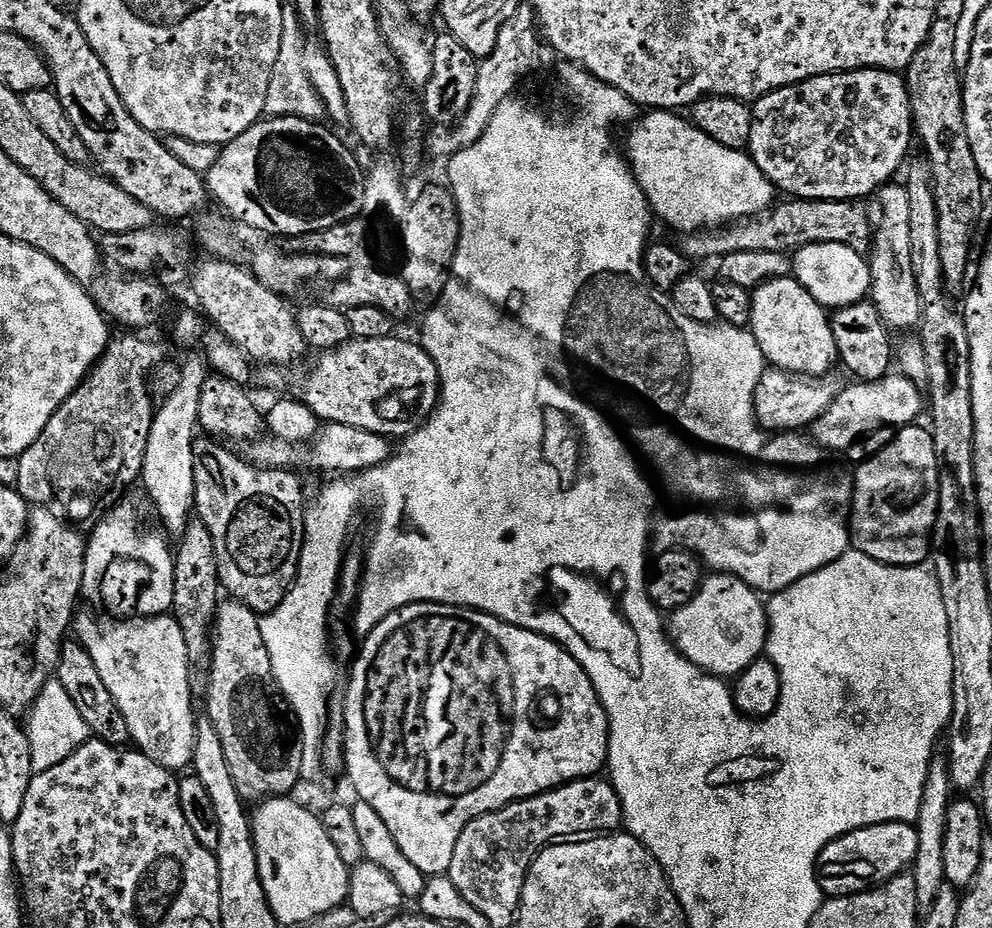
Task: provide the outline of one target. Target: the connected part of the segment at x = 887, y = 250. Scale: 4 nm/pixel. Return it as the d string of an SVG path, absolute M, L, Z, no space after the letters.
M903 183L884 185L878 193L880 220L875 221L872 233L870 267L872 291L870 299L878 314L888 323L889 329L904 334L920 323L922 302L918 294L918 282L914 272L914 254L910 254L910 198Z

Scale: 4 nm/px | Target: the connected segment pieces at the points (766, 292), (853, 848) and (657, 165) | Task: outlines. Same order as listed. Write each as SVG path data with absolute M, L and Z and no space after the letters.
M792 276L774 278L752 292L752 336L771 367L803 376L825 376L838 364L838 346L829 313Z
M875 824L838 837L816 859L816 881L825 897L857 896L907 873L916 863L918 834L910 824Z
M652 110L641 115L630 128L632 133L628 136L628 148L626 144L626 159L632 165L632 173L642 186L653 213L659 219L661 216L670 227L677 228L680 234L687 234L722 228L744 216L769 211L777 199L777 189L773 188L766 174L758 170L747 151L714 142L714 138L697 128L691 119L683 120L680 116L683 115L672 110Z

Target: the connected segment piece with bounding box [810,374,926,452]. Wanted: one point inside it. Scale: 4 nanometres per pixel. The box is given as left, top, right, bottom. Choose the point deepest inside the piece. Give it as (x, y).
(894, 402)

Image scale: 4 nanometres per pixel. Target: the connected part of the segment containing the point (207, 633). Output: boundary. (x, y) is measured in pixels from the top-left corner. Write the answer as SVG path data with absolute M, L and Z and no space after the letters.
M199 518L193 519L179 537L180 545L175 545L174 555L176 565L174 566L174 600L171 615L182 626L182 634L186 638L186 654L188 655L188 667L193 673L207 673L210 668L210 657L212 655L212 634L216 623L216 612L222 603L222 585L218 574L218 558L214 550L214 538L210 538L210 530Z

